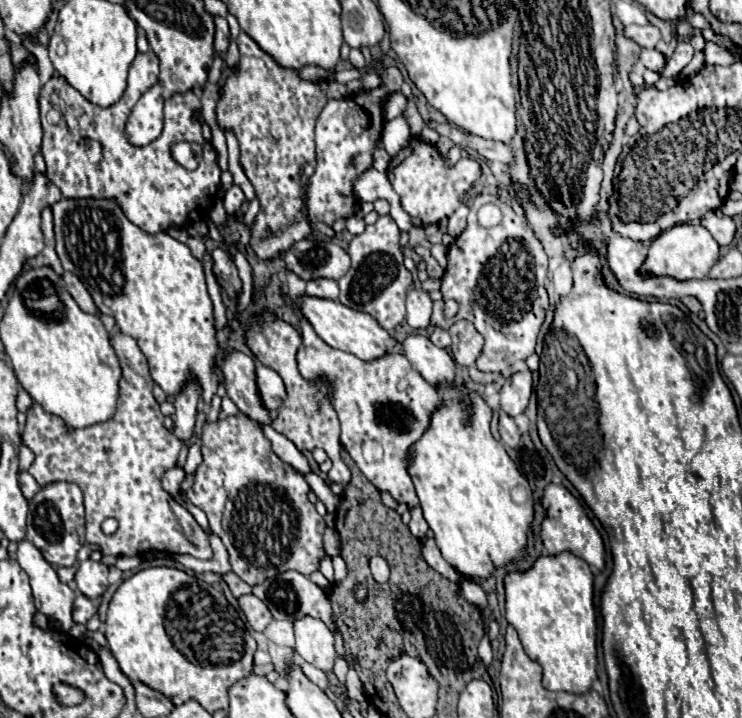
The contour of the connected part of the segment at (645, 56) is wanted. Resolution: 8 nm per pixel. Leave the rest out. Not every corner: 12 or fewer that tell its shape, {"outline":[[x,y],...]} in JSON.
{"outline":[[642,50],[640,60],[648,70],[662,72],[666,58],[658,50]]}

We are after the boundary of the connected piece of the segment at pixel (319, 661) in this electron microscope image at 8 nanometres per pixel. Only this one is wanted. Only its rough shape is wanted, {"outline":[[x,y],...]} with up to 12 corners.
{"outline":[[322,620],[294,622],[296,652],[332,672],[334,634]]}

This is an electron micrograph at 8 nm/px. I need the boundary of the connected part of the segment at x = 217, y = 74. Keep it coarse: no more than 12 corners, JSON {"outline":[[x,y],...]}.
{"outline":[[216,56],[210,70],[208,82],[216,84],[220,80],[223,59]]}

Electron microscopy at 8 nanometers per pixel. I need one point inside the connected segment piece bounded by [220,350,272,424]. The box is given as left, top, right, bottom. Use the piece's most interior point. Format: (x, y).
(238, 369)

